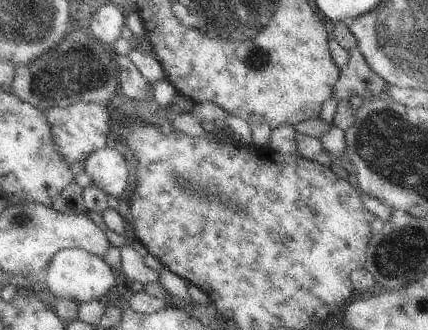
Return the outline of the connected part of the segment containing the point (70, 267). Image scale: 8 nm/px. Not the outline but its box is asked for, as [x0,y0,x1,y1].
[44,249,117,304]

